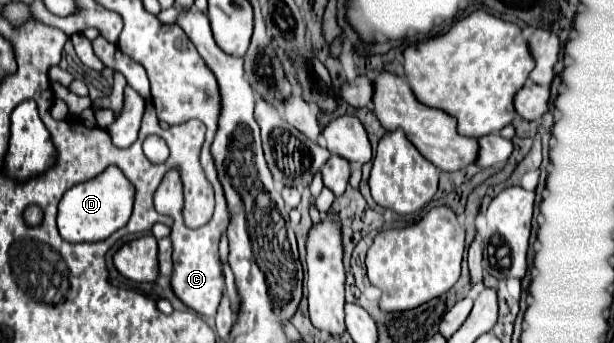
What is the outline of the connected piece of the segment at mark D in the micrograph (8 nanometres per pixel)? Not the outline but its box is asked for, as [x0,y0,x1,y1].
[57,167,135,243]

